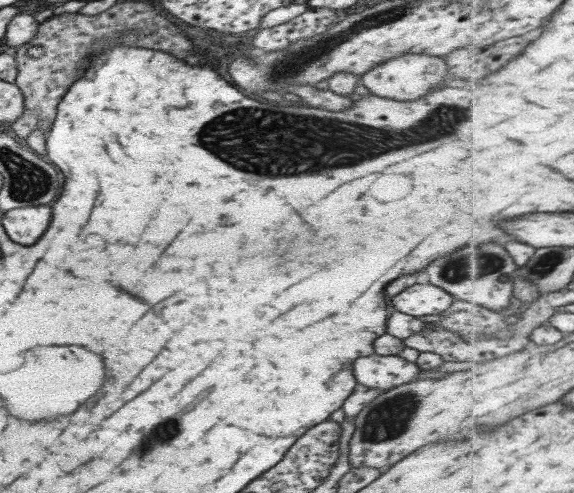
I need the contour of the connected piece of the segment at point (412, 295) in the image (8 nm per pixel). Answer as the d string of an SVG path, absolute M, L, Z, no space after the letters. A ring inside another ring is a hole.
M414 284L390 298L395 311L412 317L439 315L455 298L432 284Z

